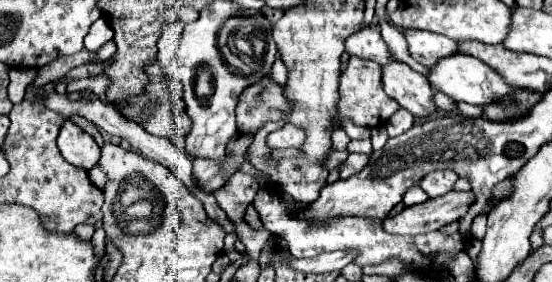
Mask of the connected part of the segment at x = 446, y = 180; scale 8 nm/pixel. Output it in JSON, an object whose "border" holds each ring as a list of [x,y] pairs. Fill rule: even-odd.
{"border":[[[432,171],[420,181],[420,187],[428,193],[428,197],[440,197],[452,191],[456,181],[458,175],[454,171]]]}

